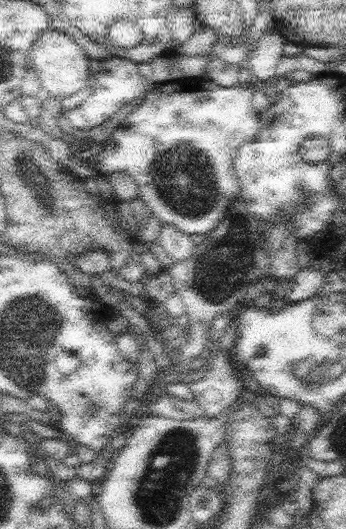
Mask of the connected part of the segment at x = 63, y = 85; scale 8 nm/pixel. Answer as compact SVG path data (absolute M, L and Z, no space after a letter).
M46 29L44 35L40 35L32 49L30 49L30 61L34 63L34 73L38 77L38 83L42 89L48 91L50 97L54 97L54 101L62 103L64 99L68 99L70 95L74 97L82 87L86 87L88 81L88 57L84 53L84 49L66 33L54 31L54 29Z

